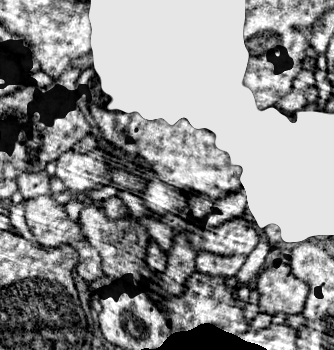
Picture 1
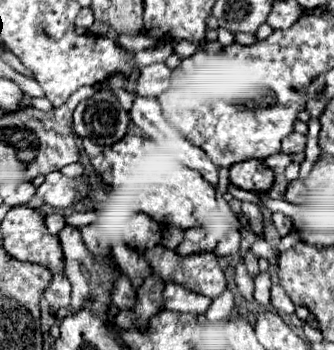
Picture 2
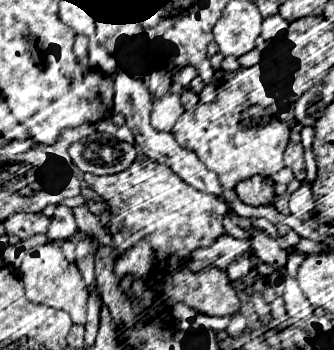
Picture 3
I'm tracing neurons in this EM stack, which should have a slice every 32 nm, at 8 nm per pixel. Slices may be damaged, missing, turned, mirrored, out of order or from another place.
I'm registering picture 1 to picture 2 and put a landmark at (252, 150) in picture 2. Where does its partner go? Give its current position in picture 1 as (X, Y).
(267, 97)

